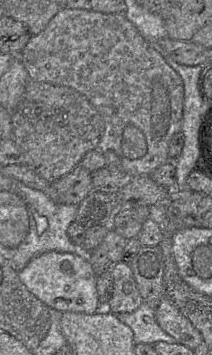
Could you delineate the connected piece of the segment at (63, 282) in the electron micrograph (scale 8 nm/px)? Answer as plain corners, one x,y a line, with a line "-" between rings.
49,251
40,254
19,271
19,278
33,295
51,309
93,315
101,307
97,292
97,274
88,256
82,252

